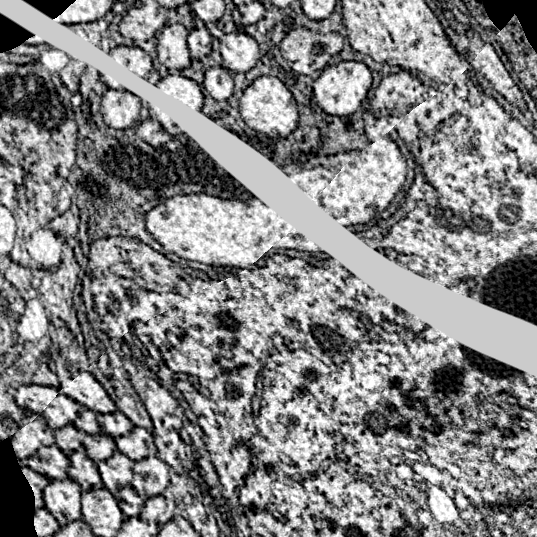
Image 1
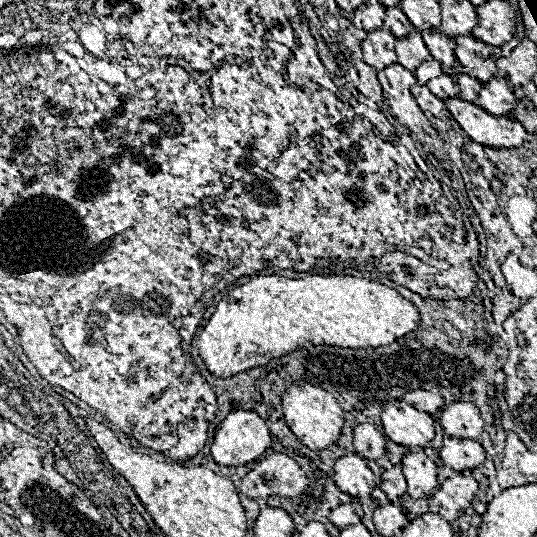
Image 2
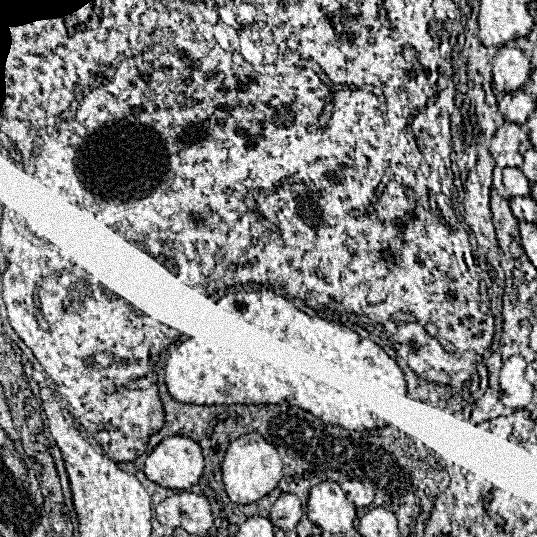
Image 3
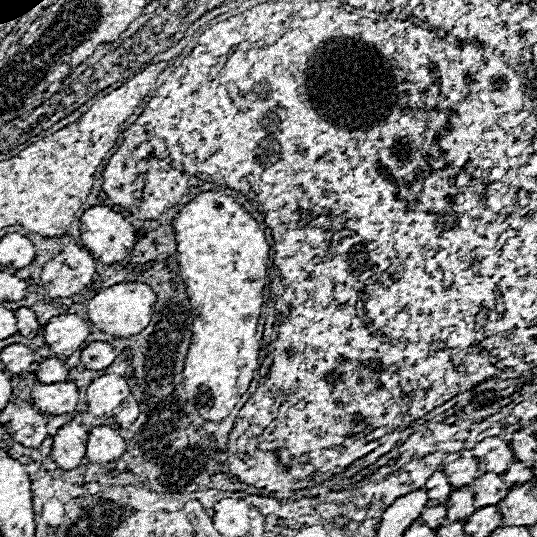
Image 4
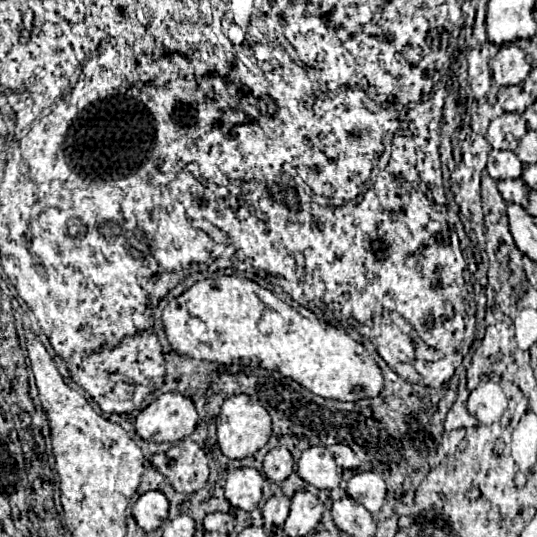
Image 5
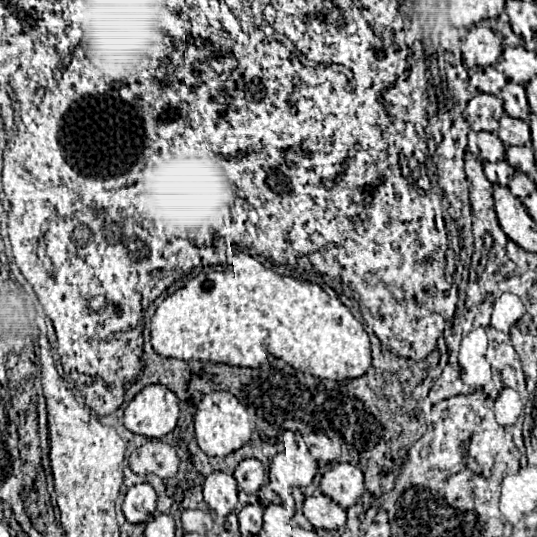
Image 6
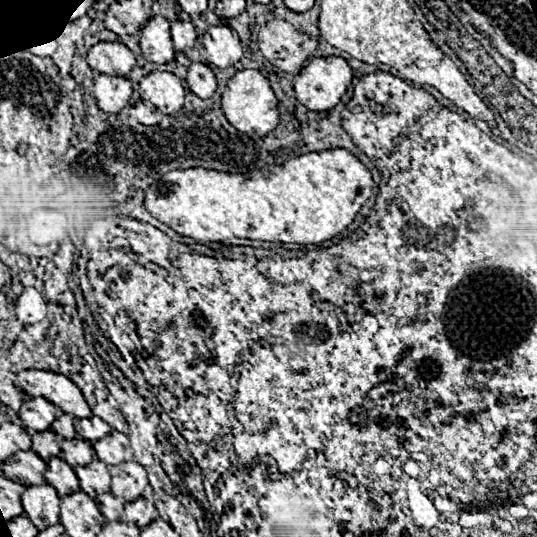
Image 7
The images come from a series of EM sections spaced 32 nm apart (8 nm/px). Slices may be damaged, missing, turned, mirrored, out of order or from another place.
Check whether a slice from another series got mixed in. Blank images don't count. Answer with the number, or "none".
none

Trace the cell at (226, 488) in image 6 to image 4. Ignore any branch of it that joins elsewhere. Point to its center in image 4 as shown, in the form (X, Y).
(66, 333)

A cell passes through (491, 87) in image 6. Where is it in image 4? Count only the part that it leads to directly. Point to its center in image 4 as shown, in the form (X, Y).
(524, 445)

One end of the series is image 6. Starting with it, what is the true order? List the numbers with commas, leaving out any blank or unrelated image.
6, 3, 2, 1, 5, 7, 4

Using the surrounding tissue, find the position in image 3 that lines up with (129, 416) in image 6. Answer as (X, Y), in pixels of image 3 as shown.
(150, 466)

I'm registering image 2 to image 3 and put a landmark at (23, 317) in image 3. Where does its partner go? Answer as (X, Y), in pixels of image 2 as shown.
(55, 366)

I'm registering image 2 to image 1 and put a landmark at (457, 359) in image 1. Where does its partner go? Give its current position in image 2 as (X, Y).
(85, 208)

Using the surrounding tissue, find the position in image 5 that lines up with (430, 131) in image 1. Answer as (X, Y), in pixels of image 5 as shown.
(127, 342)

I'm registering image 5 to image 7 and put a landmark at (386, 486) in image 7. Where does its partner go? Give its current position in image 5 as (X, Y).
(264, 34)

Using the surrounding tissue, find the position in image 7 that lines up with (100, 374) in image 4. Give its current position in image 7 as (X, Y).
(182, 83)

